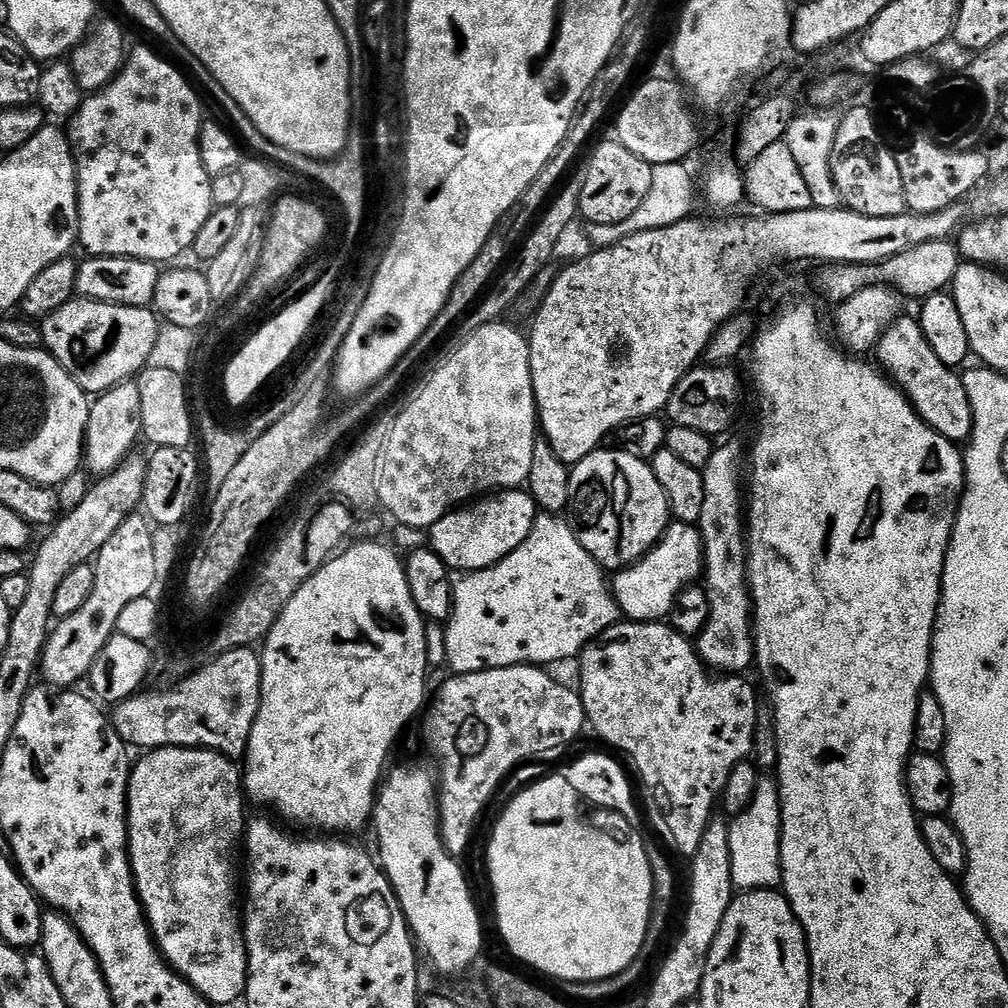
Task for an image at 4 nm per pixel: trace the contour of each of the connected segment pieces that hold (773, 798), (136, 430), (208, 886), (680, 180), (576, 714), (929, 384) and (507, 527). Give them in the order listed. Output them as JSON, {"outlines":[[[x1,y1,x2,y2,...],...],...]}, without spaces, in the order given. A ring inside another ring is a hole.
{"outlines":[[[772,778,761,779,756,787,748,808,728,824,730,842,730,874,732,887,744,892,772,890,781,883,780,879,780,827,782,810,780,809,780,790,777,781]],[[124,380,110,390,100,392,88,409,88,425,84,435,83,463,93,477,109,476,127,456,133,455,136,439,141,439,142,394,138,394,136,380]],[[154,748,143,753,144,756,140,761,133,763,130,768,128,778,128,856,132,860,132,877,136,880,136,893,140,899,140,905,144,907,144,917,148,919,148,929,152,931,152,937,156,940,156,945,160,947,160,953,164,955,168,961,168,966,186,982,190,982,190,986,194,986,194,990,198,990,198,994,202,994,214,1006,220,1004,232,1004,235,1000,239,1001,244,994,244,987,248,981,248,951,246,950,246,942,244,941,244,926,242,923,242,908,236,904,236,851,241,851,242,841,246,836,246,815,244,816,244,804,246,805,246,793,242,787,242,772,239,767,236,768,229,757,223,756,221,752,212,752,209,748]],[[687,163,679,164,654,164,652,165,652,181,650,182,650,194,646,194,642,206,626,218,626,222,614,222,613,224,593,224,587,230,588,236,593,240,596,248,609,248,622,238,633,236,646,230,662,230,666,226,674,226,678,222,689,219,693,215,692,206,698,200,698,186,692,182,692,176,688,173]],[[515,664,505,668,487,668,481,672,461,672,449,675,449,680,440,688,440,693,436,696,436,701,432,705,427,705,428,713,424,716,424,744,432,751,432,756,436,759,436,764,440,767,438,772,438,827,440,830,440,841,444,844,448,852,457,858,463,857,463,852,467,850,468,843,472,840,472,831,476,828,476,823,480,820,480,815,484,812,484,807,492,800,492,795,496,792,496,787,504,780,507,772,512,772,523,760,528,760,531,756,536,756,539,752,552,752,555,748,560,748,563,744,568,744,571,740,576,740,580,736,580,731,586,728,586,717,584,715,584,703,580,700,580,693,575,687,567,688,560,680,555,680,551,676,547,667,539,664]],[[907,314,901,315,892,321,887,328,884,329,883,336,877,341,874,347,874,356,878,361,879,367,885,376,901,388,904,395,908,397,908,401,912,403,912,408,919,414,929,426,938,434,942,434,942,438,952,441,953,444,960,446,967,441,969,434,972,433,972,407,970,406,970,398,966,398,966,386,964,385,961,373,959,371,947,368,938,354,934,354,934,350,930,350,930,342,926,342,926,338,920,329,919,319,912,320]],[[500,490,471,506,461,506,438,518,430,530,430,547,449,569,457,573,477,572,494,566,506,558,506,554,518,550,518,546,526,542,537,515,536,503,528,491]]]}

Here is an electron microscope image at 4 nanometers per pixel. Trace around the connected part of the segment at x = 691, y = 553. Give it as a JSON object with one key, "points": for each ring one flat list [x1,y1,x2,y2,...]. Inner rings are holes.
{"points":[[669,523,664,535,644,559,621,568,611,577,612,597,621,613,632,622,660,622,671,613,683,588,695,585,704,571,704,547,695,524]]}

